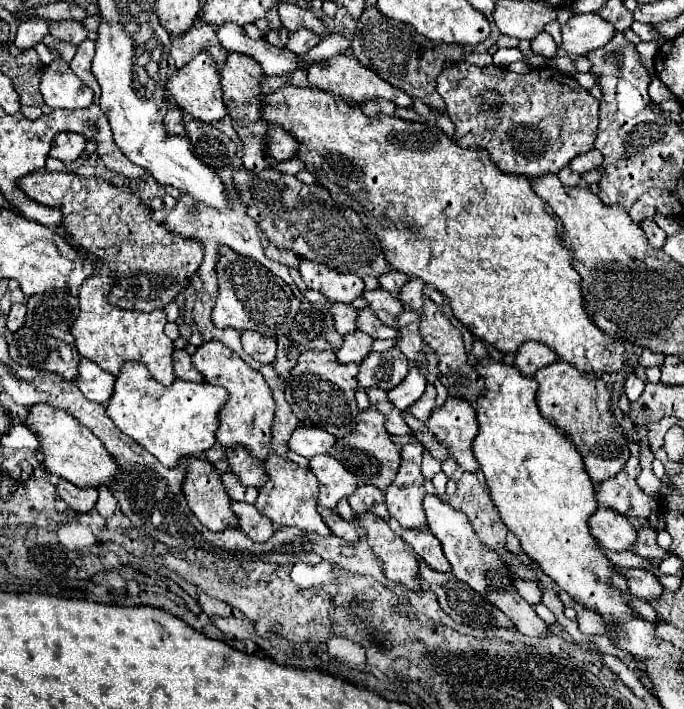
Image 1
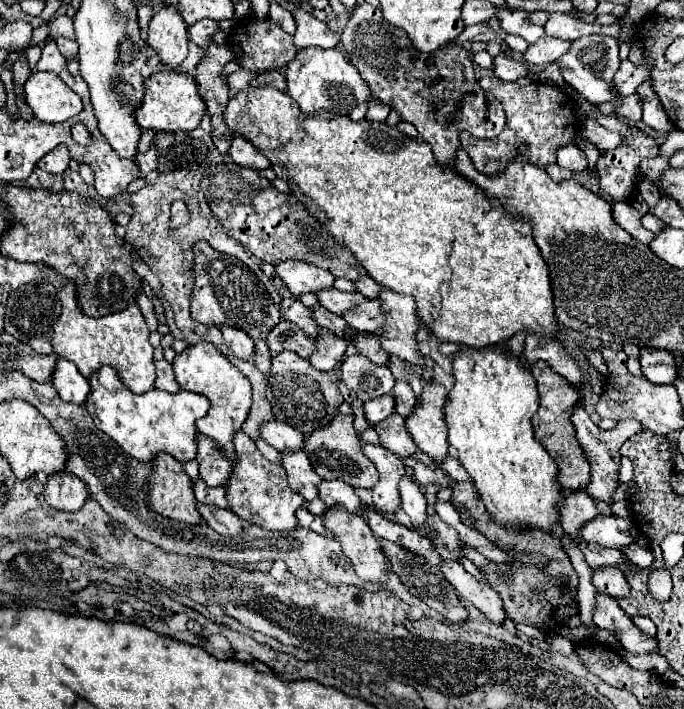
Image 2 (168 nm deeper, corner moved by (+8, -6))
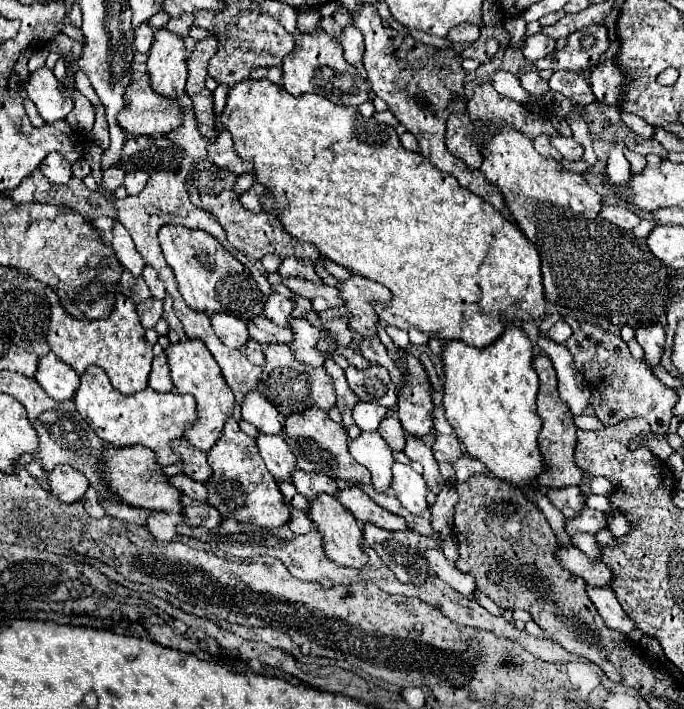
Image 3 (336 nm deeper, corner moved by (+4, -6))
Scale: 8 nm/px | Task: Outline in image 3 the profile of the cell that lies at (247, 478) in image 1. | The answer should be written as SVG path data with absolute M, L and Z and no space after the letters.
M186 438L174 440L172 448L176 448L176 452L180 452L182 456L182 464L184 464L184 474L188 474L190 478L204 482L212 476L212 468L206 462L206 452L194 448L192 444L188 444Z

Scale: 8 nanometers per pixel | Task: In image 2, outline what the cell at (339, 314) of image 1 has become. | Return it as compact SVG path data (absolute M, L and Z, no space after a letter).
M282 300L280 302L280 312L282 318L288 322L294 322L298 328L302 328L308 336L318 336L318 326L310 316L310 310L300 302L300 300Z

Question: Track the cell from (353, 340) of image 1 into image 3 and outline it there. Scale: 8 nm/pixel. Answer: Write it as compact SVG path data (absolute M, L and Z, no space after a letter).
M292 318L290 328L296 336L296 340L290 346L294 356L298 360L302 360L304 364L308 364L308 366L324 368L324 362L326 362L328 356L316 348L318 340L320 340L320 330L316 326L312 326L310 322L300 320L300 318Z

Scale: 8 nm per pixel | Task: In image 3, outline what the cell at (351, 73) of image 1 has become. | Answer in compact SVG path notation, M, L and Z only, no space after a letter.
M324 30L312 36L296 36L296 48L282 62L282 86L292 96L320 94L340 106L360 106L368 100L368 84L356 66L348 64L342 56L340 44L332 40Z

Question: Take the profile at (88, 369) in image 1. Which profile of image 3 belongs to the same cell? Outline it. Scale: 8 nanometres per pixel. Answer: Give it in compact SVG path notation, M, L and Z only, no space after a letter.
M54 352L40 358L40 372L36 372L36 380L54 400L72 400L76 388L80 386L80 376L74 368L64 364Z

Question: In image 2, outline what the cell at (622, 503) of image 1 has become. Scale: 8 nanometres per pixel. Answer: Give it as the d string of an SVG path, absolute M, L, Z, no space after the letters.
M576 406L572 410L572 416L570 416L574 428L576 428L576 440L580 442L580 448L588 460L588 464L592 466L592 480L586 488L586 492L592 496L592 498L598 498L598 500L604 500L604 502L612 502L612 492L618 488L618 462L620 462L620 446L628 440L631 436L634 436L636 432L644 430L638 420L626 420L626 422L620 422L614 430L610 432L602 432L588 416L588 412L584 410L584 406Z

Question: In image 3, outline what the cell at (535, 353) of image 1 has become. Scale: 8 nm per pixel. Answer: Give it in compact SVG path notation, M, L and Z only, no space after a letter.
M558 320L558 322L546 332L546 336L548 336L550 340L554 340L556 344L566 344L566 340L572 336L572 330L570 330L570 326L568 326L564 320Z

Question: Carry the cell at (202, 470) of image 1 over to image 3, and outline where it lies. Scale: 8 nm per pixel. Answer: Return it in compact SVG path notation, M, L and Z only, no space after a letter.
M108 446L108 450L104 450L102 462L104 462L102 472L106 482L126 504L144 510L182 514L182 504L180 504L182 492L170 484L170 478L162 472L162 466L156 462L154 450L146 446L126 446L126 448Z

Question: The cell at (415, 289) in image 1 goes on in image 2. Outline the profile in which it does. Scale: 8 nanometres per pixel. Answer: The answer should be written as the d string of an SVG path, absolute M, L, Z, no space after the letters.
M366 300L362 304L358 304L356 308L350 308L348 312L342 314L342 318L346 320L346 324L356 330L356 332L376 332L384 326L384 316L380 312L380 302L376 300Z

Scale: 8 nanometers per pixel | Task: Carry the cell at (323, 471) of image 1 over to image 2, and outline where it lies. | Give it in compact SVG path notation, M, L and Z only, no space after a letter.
M282 452L282 464L286 470L288 484L294 492L304 496L304 500L314 500L318 496L316 484L322 482L322 478L312 470L312 464L308 456L300 452Z

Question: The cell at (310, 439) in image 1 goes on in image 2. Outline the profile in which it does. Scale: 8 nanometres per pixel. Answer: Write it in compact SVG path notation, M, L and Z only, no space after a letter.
M270 420L260 426L260 438L268 442L272 448L284 452L284 450L300 450L304 444L304 436L294 430L290 424Z

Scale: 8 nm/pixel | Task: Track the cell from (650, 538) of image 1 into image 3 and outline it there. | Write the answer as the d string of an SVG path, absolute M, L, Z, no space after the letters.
M586 508L586 512L580 512L580 516L576 516L576 520L566 520L566 532L570 536L578 534L578 532L586 532L586 534L596 534L602 528L606 528L606 516L602 512L590 510Z

